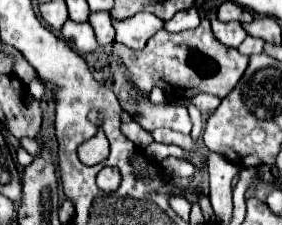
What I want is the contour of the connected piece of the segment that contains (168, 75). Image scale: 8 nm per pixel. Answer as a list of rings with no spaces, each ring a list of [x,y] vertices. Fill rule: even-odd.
[[[201,19],[201,25],[197,29],[181,33],[169,33],[161,29],[147,41],[145,49],[141,51],[133,51],[121,43],[115,43],[113,53],[127,65],[131,81],[143,93],[149,93],[151,87],[157,85],[167,93],[167,97],[171,97],[171,91],[179,93],[179,97],[189,97],[189,91],[225,97],[233,91],[249,65],[249,57],[217,41],[217,37],[211,33],[209,19]]]

